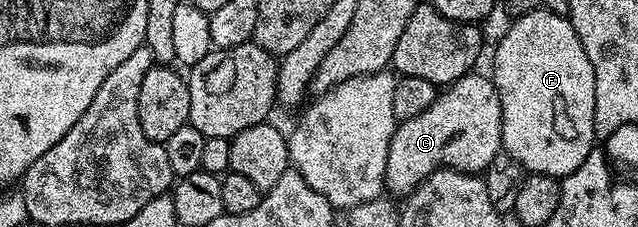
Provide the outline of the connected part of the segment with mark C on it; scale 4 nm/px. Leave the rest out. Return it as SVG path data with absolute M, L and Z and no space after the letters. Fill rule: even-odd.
M477 72L464 73L458 81L438 92L435 103L431 103L427 111L415 115L415 119L407 119L398 124L393 132L391 147L387 151L385 189L388 192L401 193L400 195L414 193L419 183L426 181L436 169L457 169L461 173L484 174L488 165L502 152L503 107L499 103L499 91L492 76L485 74L484 77Z

